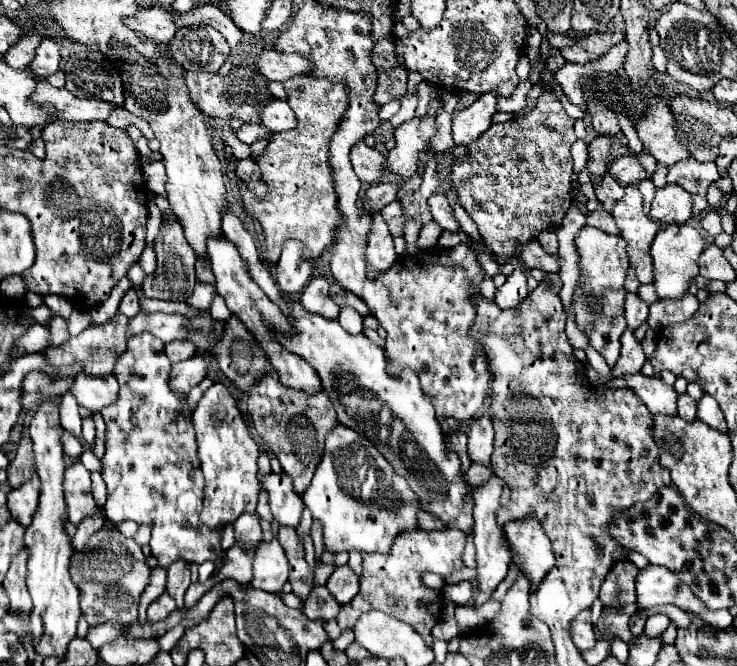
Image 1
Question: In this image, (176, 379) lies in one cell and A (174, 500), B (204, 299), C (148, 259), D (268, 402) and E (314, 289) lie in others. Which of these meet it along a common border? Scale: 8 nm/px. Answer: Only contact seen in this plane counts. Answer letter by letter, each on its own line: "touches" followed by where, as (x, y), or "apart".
A: touches (170, 386)
B: apart
C: apart
D: apart
E: apart

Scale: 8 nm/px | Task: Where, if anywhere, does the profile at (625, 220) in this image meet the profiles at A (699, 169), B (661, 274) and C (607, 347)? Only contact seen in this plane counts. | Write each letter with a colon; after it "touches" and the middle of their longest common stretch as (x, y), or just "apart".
A: apart
B: touches (651, 256)
C: touches (626, 249)

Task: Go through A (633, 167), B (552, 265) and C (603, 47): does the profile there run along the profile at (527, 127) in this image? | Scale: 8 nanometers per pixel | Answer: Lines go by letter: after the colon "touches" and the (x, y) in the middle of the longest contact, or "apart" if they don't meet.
A: apart
B: touches (523, 244)
C: apart

